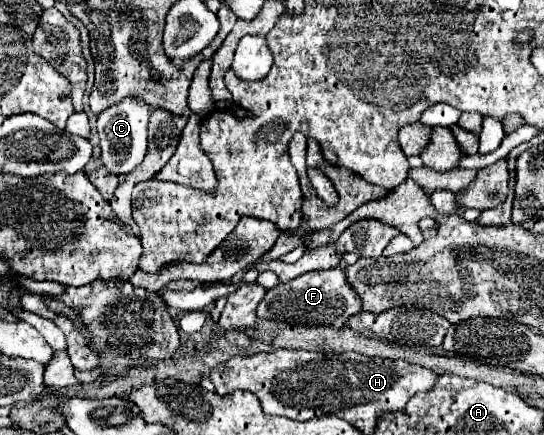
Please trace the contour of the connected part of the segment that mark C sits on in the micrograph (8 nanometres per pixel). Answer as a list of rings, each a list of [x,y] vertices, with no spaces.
[[[125,98],[123,102],[107,108],[97,116],[101,162],[111,174],[125,176],[143,162],[147,150],[147,124],[149,124],[149,106],[135,98]]]

